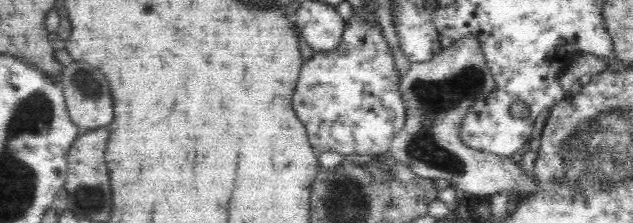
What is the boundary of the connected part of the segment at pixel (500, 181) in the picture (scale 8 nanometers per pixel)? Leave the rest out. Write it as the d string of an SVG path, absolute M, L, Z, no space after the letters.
M472 34L461 36L427 62L411 63L399 87L406 119L404 127L391 143L390 155L417 176L443 178L451 187L469 196L510 193L521 198L534 193L538 182L531 171L525 173L521 170L519 162L515 163L511 157L474 150L461 139L465 114L477 100L485 101L493 90L495 79L491 76L478 38Z

